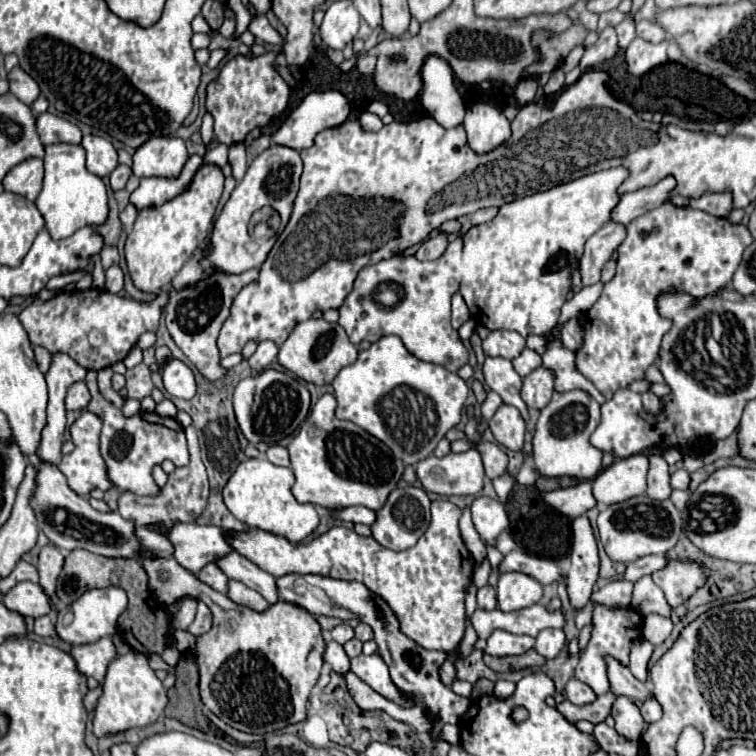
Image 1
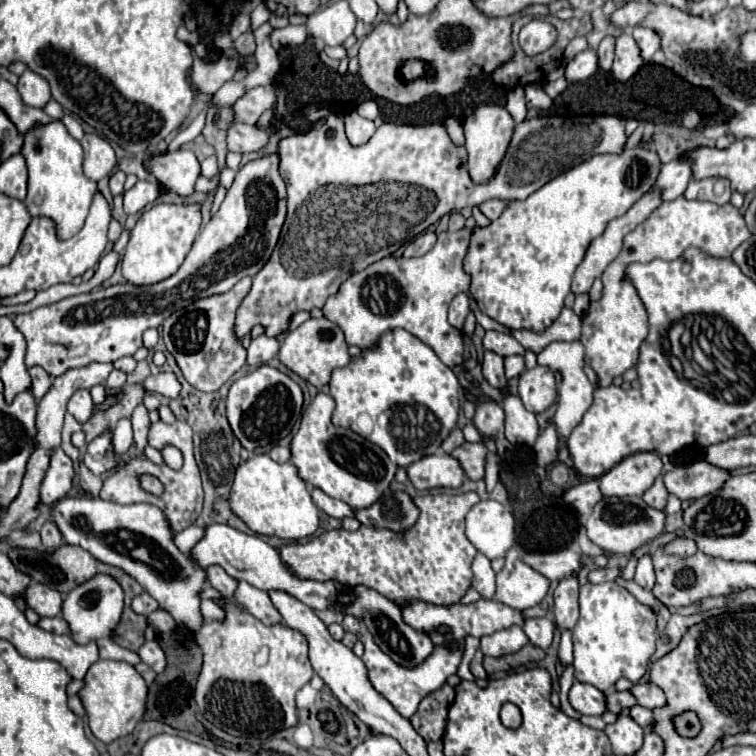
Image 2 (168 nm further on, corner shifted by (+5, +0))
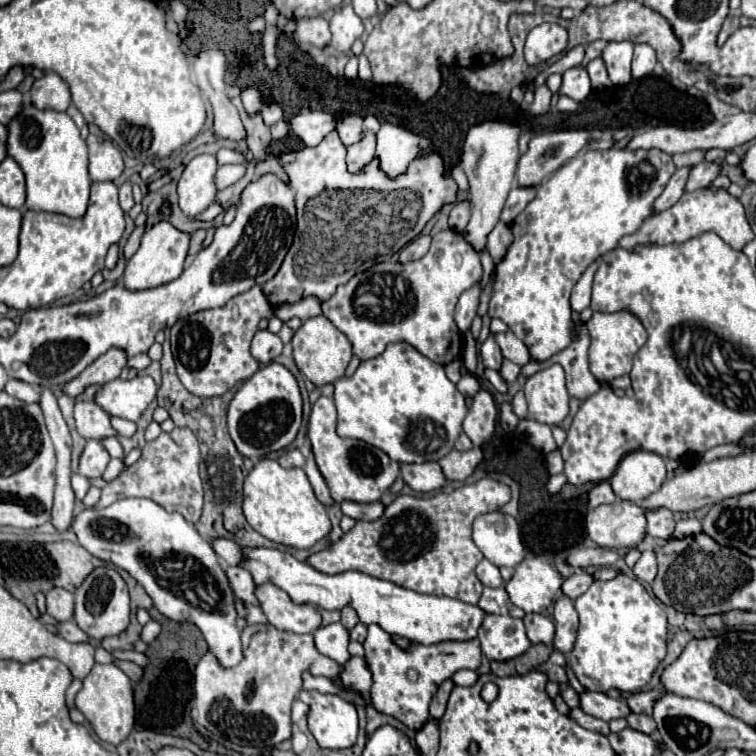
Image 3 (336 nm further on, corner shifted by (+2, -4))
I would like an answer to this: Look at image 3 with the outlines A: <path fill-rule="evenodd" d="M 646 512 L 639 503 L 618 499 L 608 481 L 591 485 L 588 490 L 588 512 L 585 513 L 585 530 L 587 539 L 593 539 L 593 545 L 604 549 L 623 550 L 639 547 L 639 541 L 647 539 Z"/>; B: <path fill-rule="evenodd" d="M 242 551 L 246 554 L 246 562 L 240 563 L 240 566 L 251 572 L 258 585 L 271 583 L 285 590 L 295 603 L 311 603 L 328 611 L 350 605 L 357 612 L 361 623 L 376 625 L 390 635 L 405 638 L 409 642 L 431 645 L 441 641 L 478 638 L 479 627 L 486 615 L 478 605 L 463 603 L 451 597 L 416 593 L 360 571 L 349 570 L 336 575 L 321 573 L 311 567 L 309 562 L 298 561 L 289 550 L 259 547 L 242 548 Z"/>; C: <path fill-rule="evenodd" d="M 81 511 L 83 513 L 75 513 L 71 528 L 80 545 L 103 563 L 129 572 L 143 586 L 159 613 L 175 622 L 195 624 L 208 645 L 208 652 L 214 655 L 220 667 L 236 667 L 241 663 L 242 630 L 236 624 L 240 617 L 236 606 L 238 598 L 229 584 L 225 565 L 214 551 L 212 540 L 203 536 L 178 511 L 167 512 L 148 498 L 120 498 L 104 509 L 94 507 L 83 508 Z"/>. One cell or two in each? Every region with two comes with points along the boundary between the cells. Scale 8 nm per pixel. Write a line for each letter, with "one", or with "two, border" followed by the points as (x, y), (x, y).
A: two, border (617, 500), (602, 504), (588, 508)
B: one
C: one

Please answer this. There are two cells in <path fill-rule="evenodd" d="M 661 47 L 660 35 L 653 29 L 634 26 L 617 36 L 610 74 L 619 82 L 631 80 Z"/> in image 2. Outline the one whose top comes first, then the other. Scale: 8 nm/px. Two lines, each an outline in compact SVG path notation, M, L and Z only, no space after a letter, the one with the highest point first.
M634 26L629 29L634 37L634 40L638 43L643 59L650 59L658 49L661 47L660 35L653 29L647 27Z
M624 31L617 36L615 56L610 74L619 82L631 80L645 64L640 47L631 32Z

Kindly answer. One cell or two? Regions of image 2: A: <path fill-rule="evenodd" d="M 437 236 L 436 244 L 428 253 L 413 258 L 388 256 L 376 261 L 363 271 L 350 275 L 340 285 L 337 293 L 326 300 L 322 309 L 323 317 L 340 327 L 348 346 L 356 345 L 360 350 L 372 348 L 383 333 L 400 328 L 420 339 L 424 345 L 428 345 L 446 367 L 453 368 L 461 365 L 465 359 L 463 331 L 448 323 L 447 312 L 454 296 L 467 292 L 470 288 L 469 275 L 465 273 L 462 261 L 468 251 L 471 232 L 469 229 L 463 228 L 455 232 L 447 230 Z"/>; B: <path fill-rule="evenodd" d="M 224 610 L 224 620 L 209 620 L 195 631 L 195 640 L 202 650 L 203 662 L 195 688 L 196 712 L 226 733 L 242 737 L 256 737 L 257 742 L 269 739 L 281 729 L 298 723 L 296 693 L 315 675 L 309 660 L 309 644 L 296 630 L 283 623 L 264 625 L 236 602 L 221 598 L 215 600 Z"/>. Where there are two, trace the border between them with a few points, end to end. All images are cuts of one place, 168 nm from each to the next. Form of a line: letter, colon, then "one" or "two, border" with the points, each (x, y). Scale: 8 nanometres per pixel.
A: one
B: one

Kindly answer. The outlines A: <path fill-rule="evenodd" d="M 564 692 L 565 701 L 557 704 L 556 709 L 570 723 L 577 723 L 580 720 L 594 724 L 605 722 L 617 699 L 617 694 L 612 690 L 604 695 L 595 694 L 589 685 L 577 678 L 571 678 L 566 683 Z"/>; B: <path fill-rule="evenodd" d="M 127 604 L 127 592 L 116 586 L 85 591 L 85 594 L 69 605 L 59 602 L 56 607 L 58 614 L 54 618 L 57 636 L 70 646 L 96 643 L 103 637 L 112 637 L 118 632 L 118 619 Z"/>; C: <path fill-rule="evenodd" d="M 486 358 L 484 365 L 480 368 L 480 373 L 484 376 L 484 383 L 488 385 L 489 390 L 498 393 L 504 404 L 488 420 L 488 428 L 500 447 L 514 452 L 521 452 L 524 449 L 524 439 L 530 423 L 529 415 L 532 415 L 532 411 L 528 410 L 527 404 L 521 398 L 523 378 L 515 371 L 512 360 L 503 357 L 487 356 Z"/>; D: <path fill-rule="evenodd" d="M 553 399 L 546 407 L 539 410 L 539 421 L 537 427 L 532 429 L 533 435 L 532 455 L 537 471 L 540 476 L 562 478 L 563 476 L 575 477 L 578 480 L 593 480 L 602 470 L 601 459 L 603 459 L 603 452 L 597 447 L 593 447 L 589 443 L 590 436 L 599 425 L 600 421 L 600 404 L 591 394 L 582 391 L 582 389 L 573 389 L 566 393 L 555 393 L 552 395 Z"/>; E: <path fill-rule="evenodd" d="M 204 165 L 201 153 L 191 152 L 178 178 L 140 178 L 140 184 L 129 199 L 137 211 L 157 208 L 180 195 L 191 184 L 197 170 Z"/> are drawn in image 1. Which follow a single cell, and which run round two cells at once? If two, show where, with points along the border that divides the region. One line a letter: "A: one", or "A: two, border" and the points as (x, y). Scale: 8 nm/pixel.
A: two, border (598, 695), (591, 702), (585, 704), (574, 704), (565, 698)
B: one
C: two, border (504, 404), (514, 406), (520, 412), (523, 421), (527, 425)
D: one
E: one

